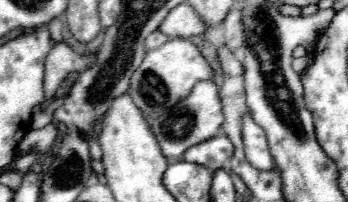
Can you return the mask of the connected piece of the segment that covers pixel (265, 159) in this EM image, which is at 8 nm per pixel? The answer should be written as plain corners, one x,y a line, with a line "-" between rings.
244,116
244,148
246,148
246,158
252,166
260,170
274,170
274,158
268,150
266,134
264,130
252,120
252,116

